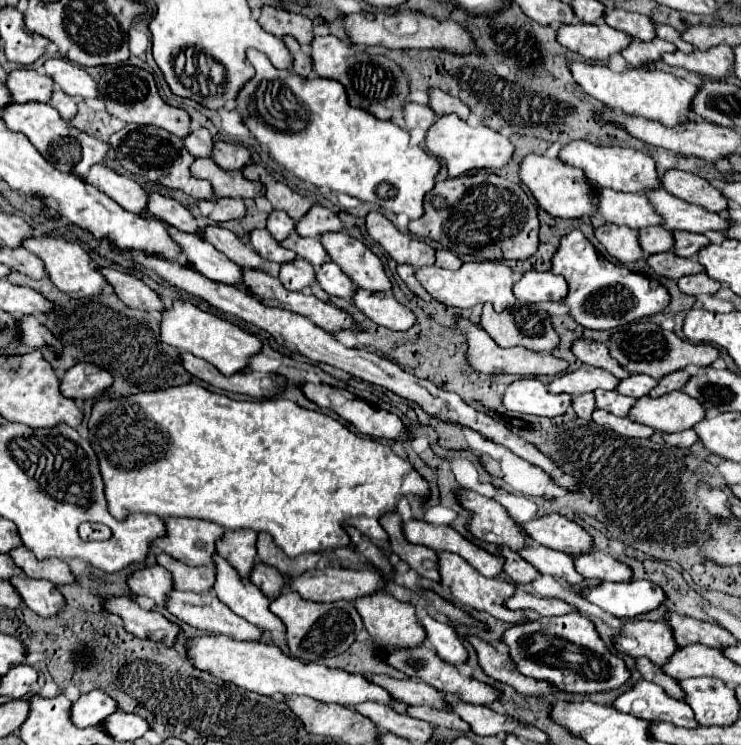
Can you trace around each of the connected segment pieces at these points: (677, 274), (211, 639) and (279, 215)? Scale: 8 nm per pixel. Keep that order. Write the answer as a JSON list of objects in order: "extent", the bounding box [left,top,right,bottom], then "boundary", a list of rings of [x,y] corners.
[{"extent":[646,251,704,279],"boundary":[[[672,251],[648,255],[646,265],[652,273],[656,273],[660,277],[668,277],[668,279],[680,279],[684,275],[694,275],[694,273],[704,271],[696,259],[682,259],[682,257],[674,255]]]},{"extent":[188,635,398,709],"boundary":[[[208,635],[194,639],[188,647],[188,657],[200,671],[208,671],[210,675],[230,681],[236,687],[242,687],[246,691],[254,691],[258,695],[270,695],[272,691],[280,693],[282,697],[288,695],[306,695],[310,699],[322,701],[322,703],[338,703],[350,709],[356,709],[358,703],[376,701],[386,703],[388,707],[396,707],[398,701],[390,699],[388,691],[384,687],[376,687],[360,673],[348,673],[344,669],[330,669],[318,663],[304,663],[298,659],[292,659],[284,655],[276,645],[264,645],[248,643],[248,641],[236,641],[226,635]]]},{"extent":[266,211,294,241],"boundary":[[[272,211],[268,215],[266,229],[270,231],[270,235],[274,235],[276,241],[282,241],[294,231],[294,221],[284,211]]]}]

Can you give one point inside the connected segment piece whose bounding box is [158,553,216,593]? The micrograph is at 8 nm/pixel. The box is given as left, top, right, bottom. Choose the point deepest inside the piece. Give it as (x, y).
(198, 579)

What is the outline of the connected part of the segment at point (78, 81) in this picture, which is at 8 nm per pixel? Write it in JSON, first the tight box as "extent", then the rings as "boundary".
{"extent":[44,59,98,97],"boundary":[[[48,59],[44,63],[44,71],[70,97],[98,97],[96,81],[80,65],[70,63],[68,59]]]}

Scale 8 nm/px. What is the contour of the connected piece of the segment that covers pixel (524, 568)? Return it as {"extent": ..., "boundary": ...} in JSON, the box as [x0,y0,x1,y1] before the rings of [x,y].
{"extent":[502,549,540,583],"boundary":[[[502,549],[502,557],[506,559],[504,571],[510,575],[514,583],[532,583],[536,577],[540,577],[540,573],[530,563],[526,563],[518,553]]]}

